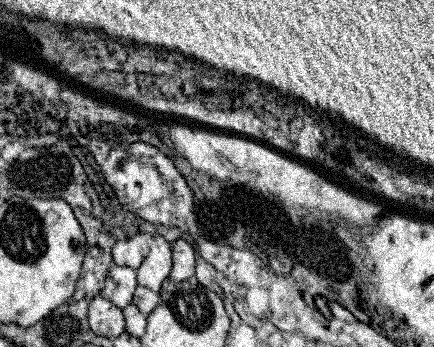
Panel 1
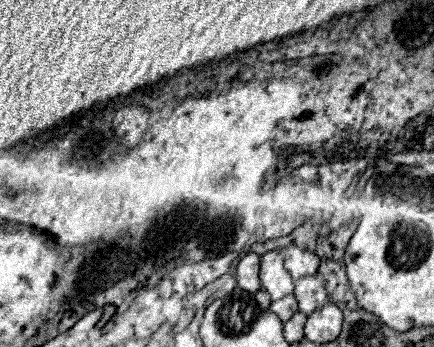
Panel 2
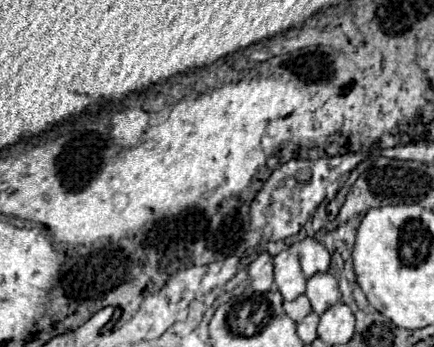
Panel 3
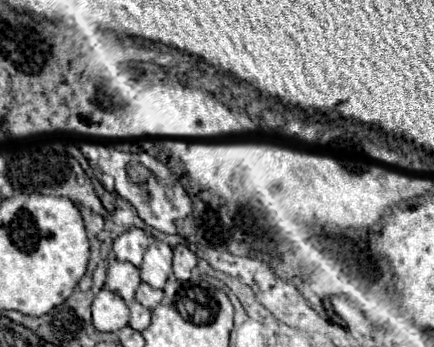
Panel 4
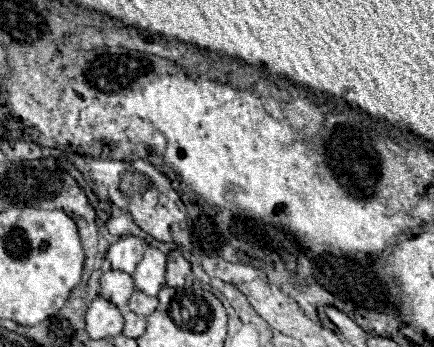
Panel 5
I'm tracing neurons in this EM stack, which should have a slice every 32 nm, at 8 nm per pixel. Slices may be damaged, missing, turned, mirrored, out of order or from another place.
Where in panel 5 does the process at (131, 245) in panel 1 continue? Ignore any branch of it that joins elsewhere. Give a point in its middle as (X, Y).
(124, 256)

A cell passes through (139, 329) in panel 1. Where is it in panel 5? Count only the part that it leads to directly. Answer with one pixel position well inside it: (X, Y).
(135, 326)

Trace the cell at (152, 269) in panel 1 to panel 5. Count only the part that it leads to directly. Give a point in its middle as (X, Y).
(149, 276)

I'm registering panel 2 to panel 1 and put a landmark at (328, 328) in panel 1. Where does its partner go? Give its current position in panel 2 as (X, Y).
(101, 336)

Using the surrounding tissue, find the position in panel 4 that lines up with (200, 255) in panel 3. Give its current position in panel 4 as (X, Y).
(239, 247)

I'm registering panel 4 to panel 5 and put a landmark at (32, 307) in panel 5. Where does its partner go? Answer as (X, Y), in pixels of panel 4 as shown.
(38, 296)

